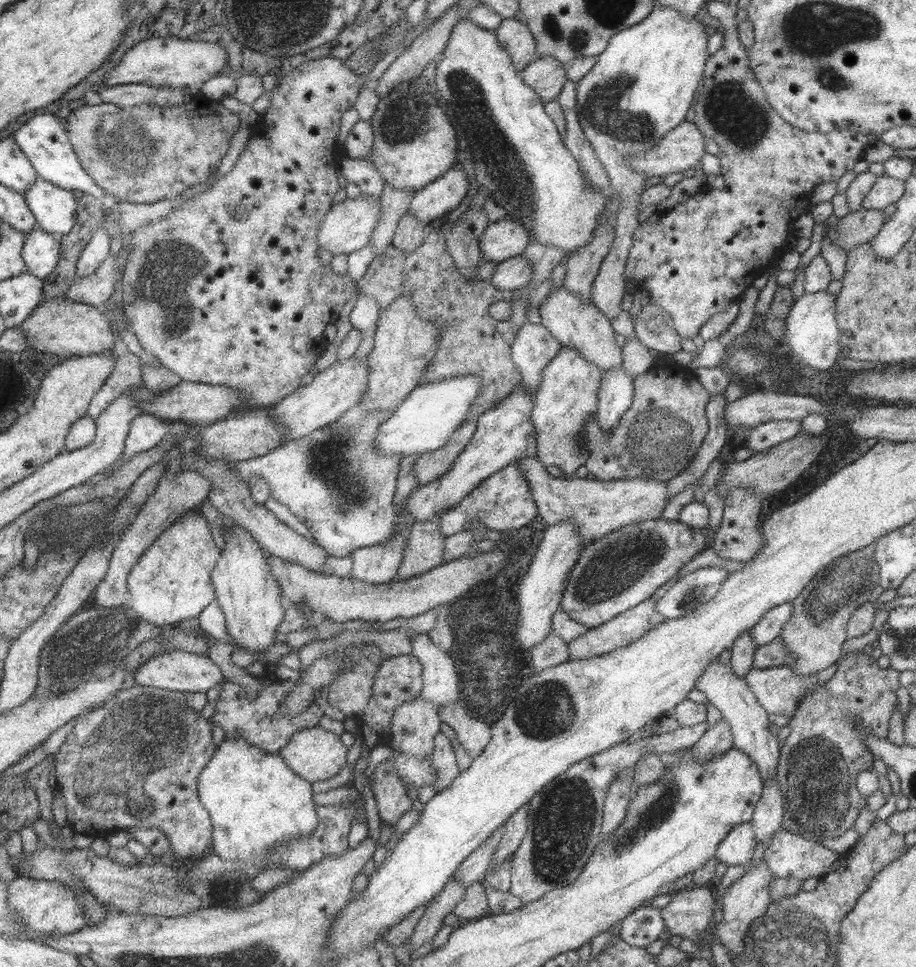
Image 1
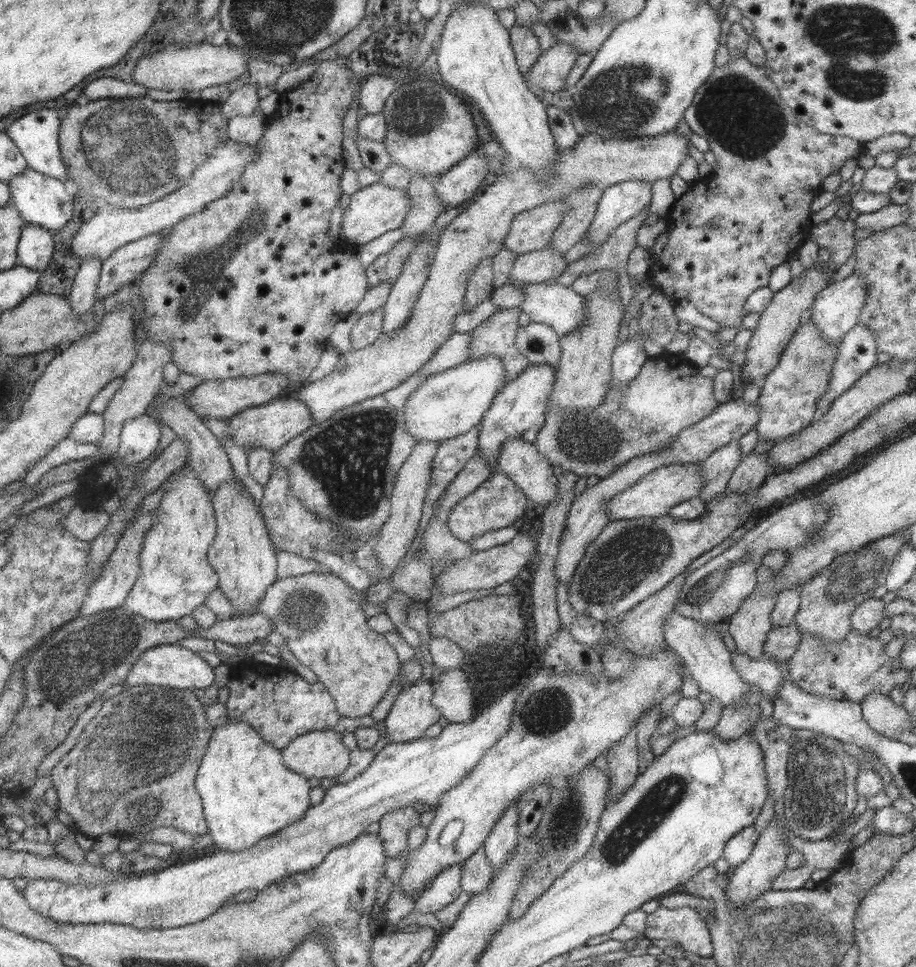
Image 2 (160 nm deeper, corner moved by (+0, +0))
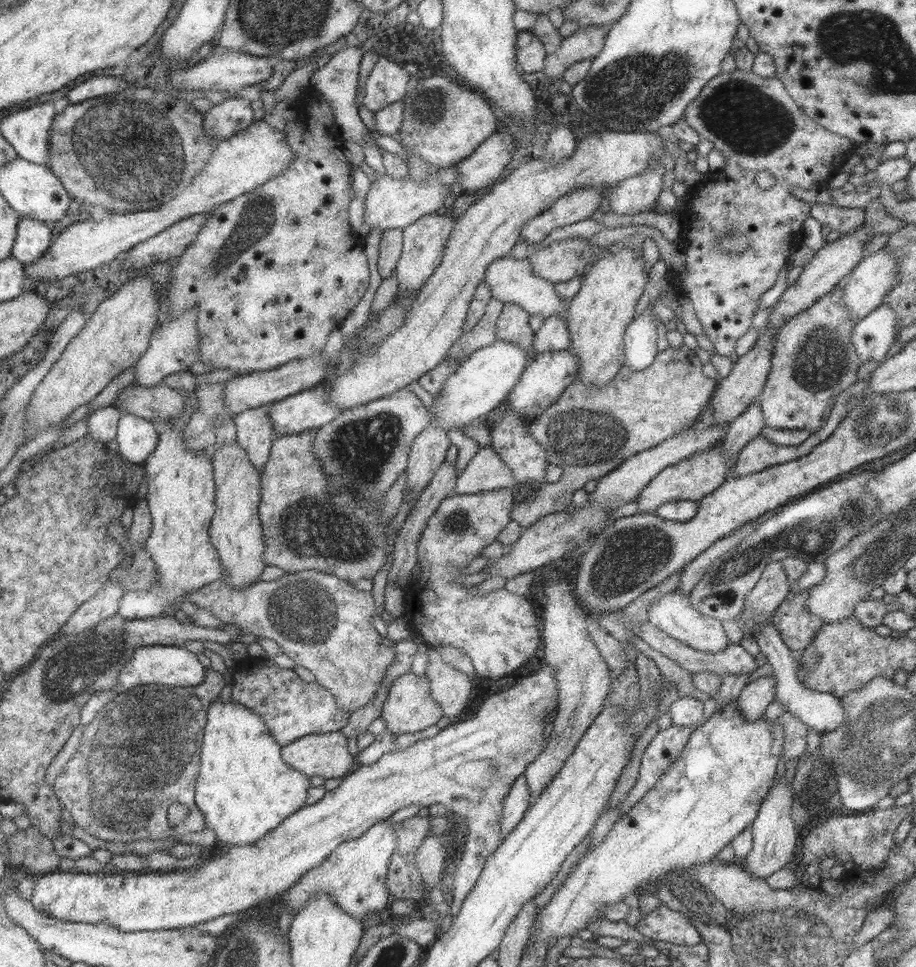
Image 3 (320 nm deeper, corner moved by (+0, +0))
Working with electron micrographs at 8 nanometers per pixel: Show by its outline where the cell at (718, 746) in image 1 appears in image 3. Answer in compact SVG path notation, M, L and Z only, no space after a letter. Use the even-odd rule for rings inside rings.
M762 676L747 683L736 699L738 711L750 721L757 720L774 699L776 691L775 678Z

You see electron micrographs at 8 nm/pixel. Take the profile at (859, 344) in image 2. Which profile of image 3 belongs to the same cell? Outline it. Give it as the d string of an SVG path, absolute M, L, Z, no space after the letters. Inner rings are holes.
M881 303L855 323L850 341L856 348L859 366L867 361L883 361L886 358L887 350L896 338L894 326L897 319L894 310Z

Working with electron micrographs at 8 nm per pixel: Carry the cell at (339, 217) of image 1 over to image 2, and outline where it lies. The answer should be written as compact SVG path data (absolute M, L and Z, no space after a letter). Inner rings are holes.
M379 182L360 188L350 195L350 201L342 215L341 232L347 243L365 244L389 230L400 228L411 206L411 199L405 191L383 186Z

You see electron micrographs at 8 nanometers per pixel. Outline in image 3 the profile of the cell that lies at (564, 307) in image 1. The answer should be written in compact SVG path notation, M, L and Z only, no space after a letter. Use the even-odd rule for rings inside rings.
M504 256L493 260L485 267L482 280L489 287L491 298L502 303L518 304L530 316L537 314L546 319L549 315L566 316L569 302L561 300L553 290L553 283L539 278L530 267L526 259L515 259L512 256Z

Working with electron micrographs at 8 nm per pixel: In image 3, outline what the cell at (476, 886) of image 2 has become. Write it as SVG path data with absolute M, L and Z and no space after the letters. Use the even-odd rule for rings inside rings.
M544 665L541 667L541 670L537 670L535 674L523 678L519 684L515 684L509 689L503 690L503 692L497 692L493 694L491 698L487 698L481 706L481 712L477 712L475 717L466 720L460 721L454 724L448 724L443 727L435 736L431 738L425 738L423 740L418 740L414 742L411 746L403 748L401 751L397 752L388 752L381 756L377 762L373 764L368 764L368 766L360 766L352 773L347 773L342 777L341 783L329 791L325 791L325 794L322 798L317 801L315 804L305 805L302 808L298 808L293 814L290 814L287 818L284 818L273 830L270 830L265 834L260 840L254 842L251 845L243 846L233 846L229 849L227 854L219 856L219 858L213 858L209 860L204 860L199 867L195 869L189 869L189 871L175 871L175 872L137 872L135 874L117 872L117 876L109 876L109 874L102 874L102 872L94 874L83 874L71 870L69 872L58 872L50 873L49 875L43 875L35 879L36 886L33 891L33 898L31 900L32 904L35 906L35 909L40 912L45 913L49 917L63 920L65 922L73 923L88 923L88 924L100 924L104 923L113 928L122 930L123 932L137 932L137 931L160 931L160 930L169 930L169 929L181 929L183 928L193 928L195 925L205 923L222 915L229 915L233 913L239 913L245 910L249 910L250 907L258 906L266 900L266 902L272 902L278 896L285 893L293 884L297 883L297 880L305 872L308 872L310 869L316 868L326 857L329 857L329 854L338 846L341 845L341 842L347 840L352 840L358 837L361 837L363 833L377 821L387 819L391 814L400 808L405 808L409 805L419 805L421 807L428 807L431 804L442 804L448 813L458 815L464 819L466 822L466 832L469 834L467 836L466 844L460 848L459 863L457 867L453 868L453 893L451 904L449 905L450 909L448 910L451 919L455 919L455 915L461 907L462 901L465 900L467 894L473 889L475 882L480 876L485 862L491 854L497 849L497 846L502 840L499 840L500 834L500 820L501 813L503 808L503 801L507 791L513 781L525 770L525 767L535 760L535 757L542 751L542 748L547 744L548 738L553 736L552 729L548 728L548 720L546 719L546 712L551 708L555 708L557 704L557 679L554 679L554 668Z

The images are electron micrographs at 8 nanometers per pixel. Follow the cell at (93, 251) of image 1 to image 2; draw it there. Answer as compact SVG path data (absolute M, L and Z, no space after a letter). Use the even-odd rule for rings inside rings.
M90 258L82 262L79 267L72 291L68 299L71 301L73 312L76 314L89 313L98 290L104 261L100 258Z

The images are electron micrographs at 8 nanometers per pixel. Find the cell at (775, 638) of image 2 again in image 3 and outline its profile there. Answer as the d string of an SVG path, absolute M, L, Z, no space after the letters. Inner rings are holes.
M808 590L788 593L783 602L772 612L772 623L791 652L803 652L816 632L826 630L826 625L806 607Z

